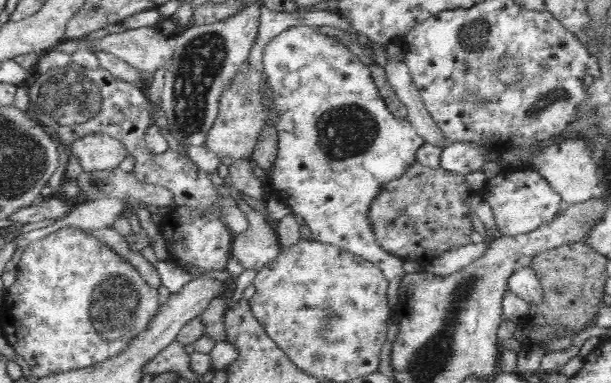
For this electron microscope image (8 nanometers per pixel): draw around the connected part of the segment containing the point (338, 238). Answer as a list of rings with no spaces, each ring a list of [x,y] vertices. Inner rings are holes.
[[[308,25],[294,26],[281,32],[274,40],[270,41],[263,47],[263,70],[266,74],[267,82],[273,90],[273,106],[278,111],[278,117],[276,120],[277,129],[279,132],[278,152],[276,152],[276,158],[274,158],[274,164],[270,168],[270,186],[271,192],[278,197],[280,201],[285,202],[290,208],[293,214],[300,214],[302,216],[312,233],[312,239],[319,240],[320,242],[335,244],[336,246],[353,252],[362,259],[368,260],[368,262],[374,263],[377,267],[380,267],[384,278],[388,281],[387,296],[391,310],[394,310],[394,306],[399,301],[399,290],[401,287],[402,279],[404,278],[404,268],[402,268],[403,257],[396,256],[384,250],[380,244],[378,244],[371,220],[369,219],[369,212],[372,202],[379,195],[382,187],[392,180],[400,178],[407,171],[408,167],[417,162],[416,153],[418,149],[426,143],[423,136],[420,136],[417,130],[413,127],[410,120],[400,120],[394,118],[386,102],[381,98],[378,93],[378,88],[372,81],[372,74],[370,73],[370,67],[365,66],[361,54],[351,47],[348,43],[338,39],[336,36],[329,36],[316,32],[316,27]],[[286,74],[298,74],[299,84],[294,90],[289,90],[284,83],[284,76]]]

